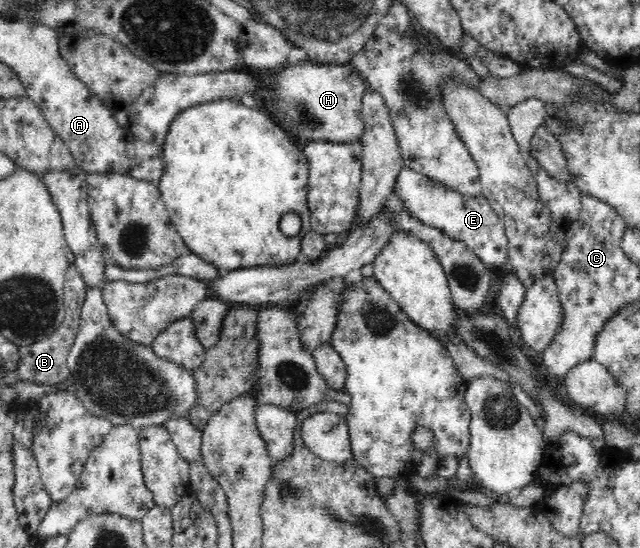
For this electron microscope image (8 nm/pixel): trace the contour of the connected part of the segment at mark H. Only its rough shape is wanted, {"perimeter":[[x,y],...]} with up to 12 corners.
{"perimeter":[[282,62],[269,111],[294,146],[363,134],[353,66]]}

